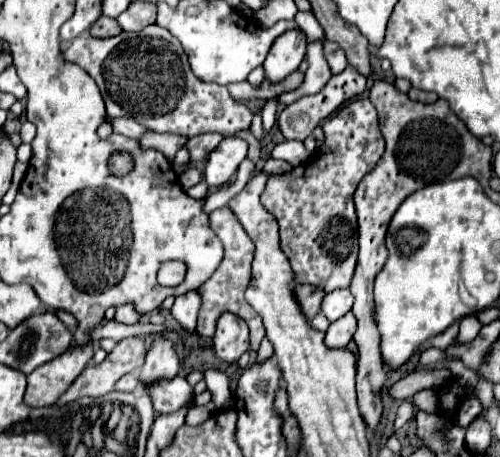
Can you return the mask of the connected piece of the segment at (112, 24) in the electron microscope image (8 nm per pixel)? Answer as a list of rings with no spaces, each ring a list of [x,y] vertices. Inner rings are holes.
[[[101,17],[97,23],[93,23],[93,27],[89,29],[89,33],[93,35],[93,37],[113,37],[113,35],[117,35],[117,33],[121,33],[123,29],[117,25],[117,21],[115,19],[109,19],[109,17]]]

